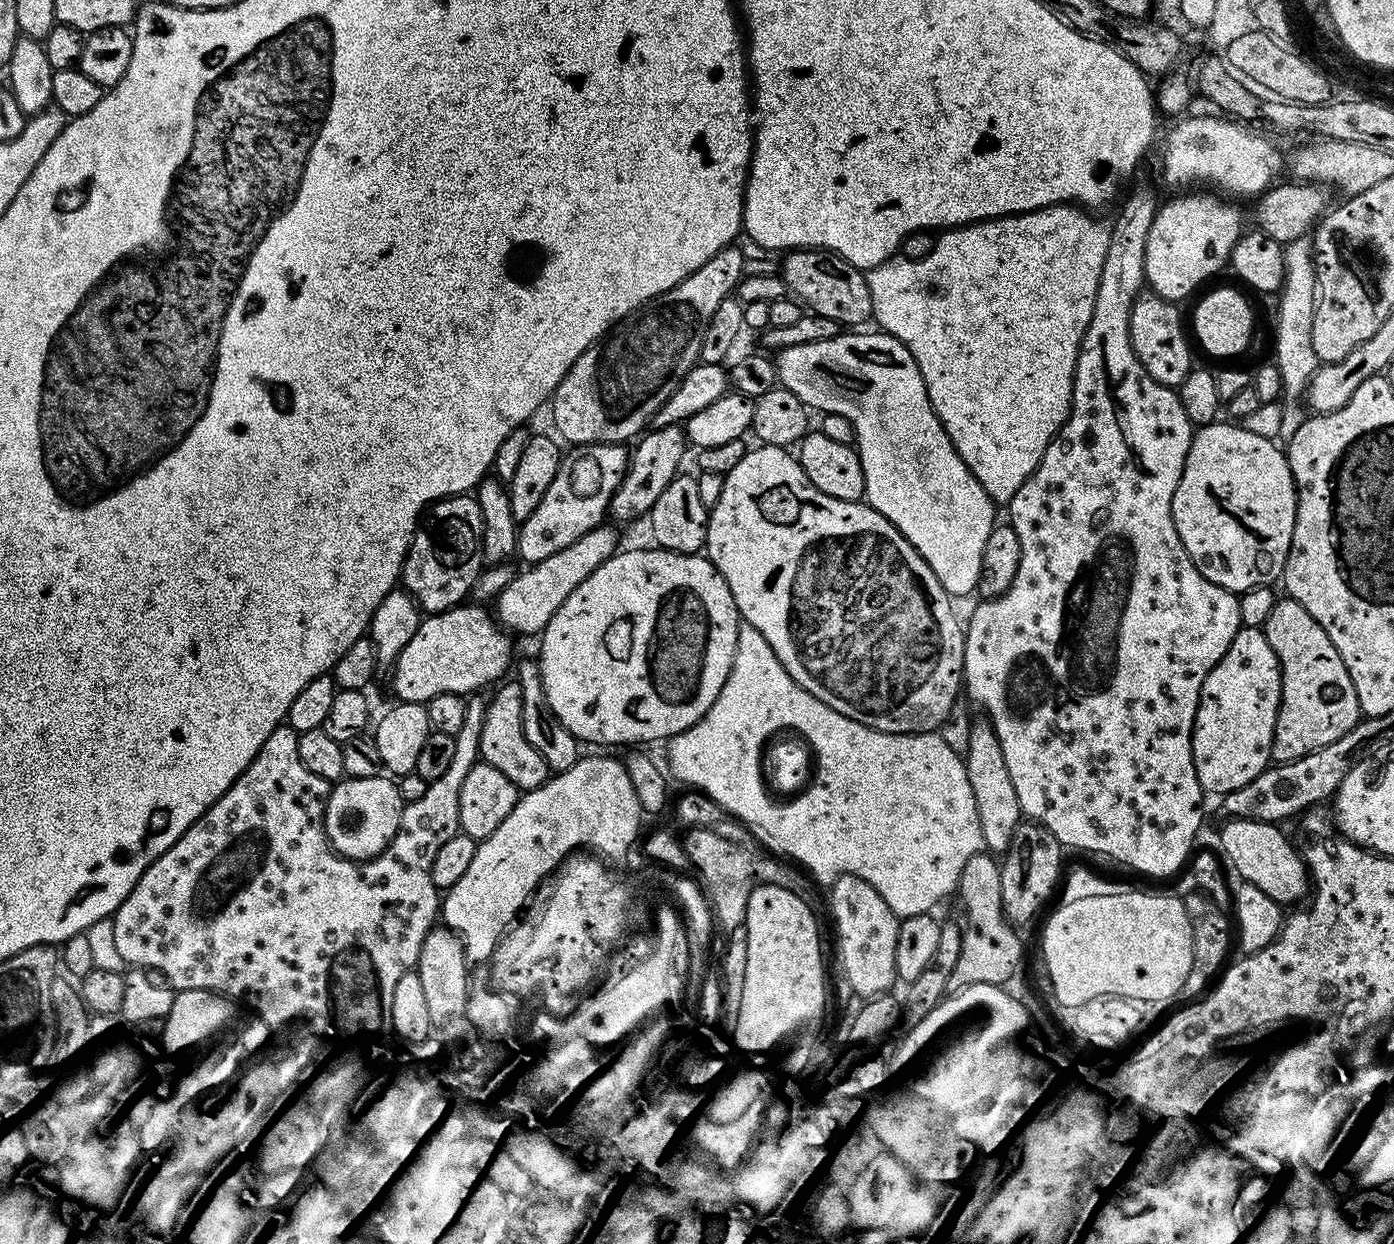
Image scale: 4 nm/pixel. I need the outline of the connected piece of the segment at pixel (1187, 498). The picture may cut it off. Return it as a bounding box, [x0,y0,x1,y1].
[1172,423,1296,594]

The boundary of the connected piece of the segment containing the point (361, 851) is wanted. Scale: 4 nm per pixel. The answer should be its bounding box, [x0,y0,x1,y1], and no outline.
[324,775,401,862]

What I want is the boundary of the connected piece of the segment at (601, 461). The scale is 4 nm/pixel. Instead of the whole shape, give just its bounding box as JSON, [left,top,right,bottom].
[519,444,630,565]

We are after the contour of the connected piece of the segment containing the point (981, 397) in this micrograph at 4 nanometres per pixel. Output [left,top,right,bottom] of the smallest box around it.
[866,204,1110,506]

